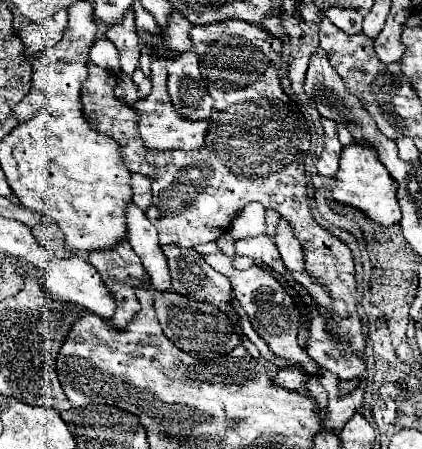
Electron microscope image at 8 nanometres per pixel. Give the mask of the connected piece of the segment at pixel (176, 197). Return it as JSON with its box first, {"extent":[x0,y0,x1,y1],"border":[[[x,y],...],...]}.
{"extent":[80,20,364,356],"border":[[[224,20],[208,26],[192,26],[190,40],[194,50],[200,58],[200,74],[206,80],[208,94],[214,98],[212,114],[210,114],[210,128],[204,140],[204,146],[192,152],[182,150],[152,150],[144,144],[138,134],[138,114],[134,108],[120,102],[114,94],[116,88],[116,74],[88,64],[88,78],[82,84],[80,100],[82,112],[88,122],[96,126],[100,134],[114,138],[120,144],[126,168],[130,172],[142,172],[152,180],[152,206],[146,210],[146,218],[160,230],[160,246],[178,244],[182,248],[192,248],[200,242],[214,242],[230,222],[242,212],[242,208],[250,202],[260,202],[264,208],[272,208],[278,212],[286,222],[290,222],[294,236],[302,244],[304,250],[304,272],[318,280],[326,288],[332,298],[330,316],[338,320],[328,320],[328,330],[336,340],[336,348],[344,354],[364,356],[364,336],[362,336],[362,320],[356,314],[356,280],[354,280],[354,258],[350,248],[340,242],[336,236],[320,228],[308,206],[306,198],[306,160],[314,156],[318,144],[322,144],[322,128],[312,124],[312,118],[300,114],[296,102],[288,98],[280,88],[278,68],[280,68],[280,48],[282,42],[272,38],[268,32],[258,28],[256,24],[238,22],[238,20]]]}

